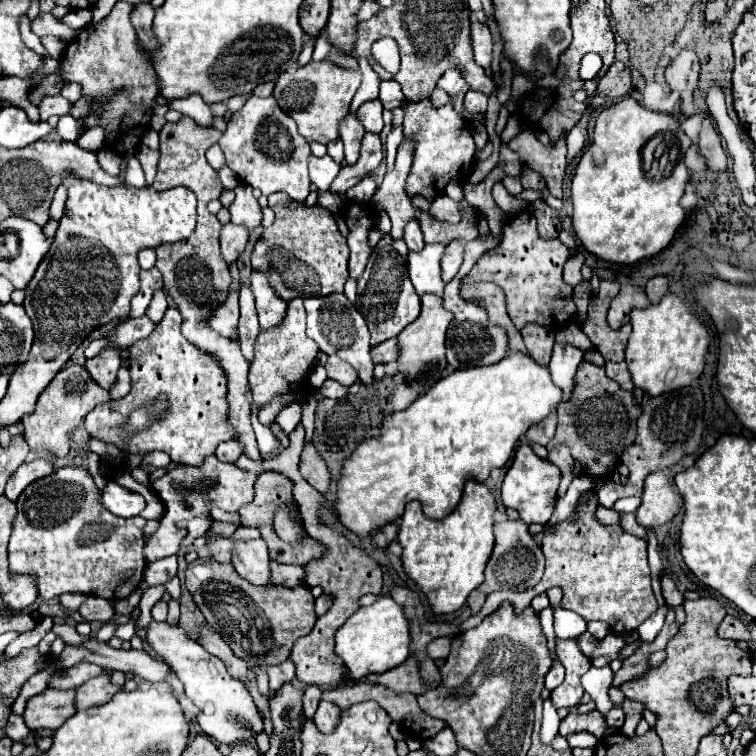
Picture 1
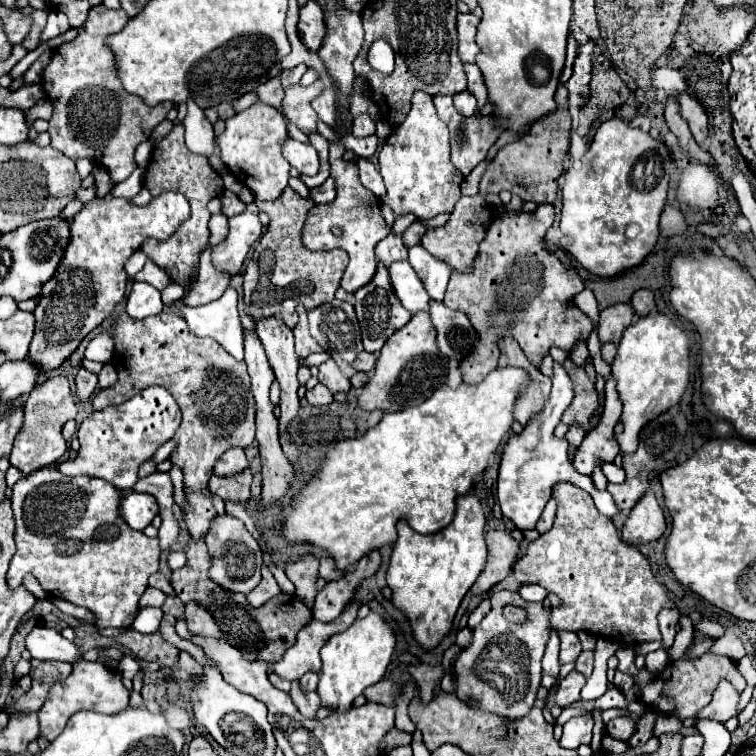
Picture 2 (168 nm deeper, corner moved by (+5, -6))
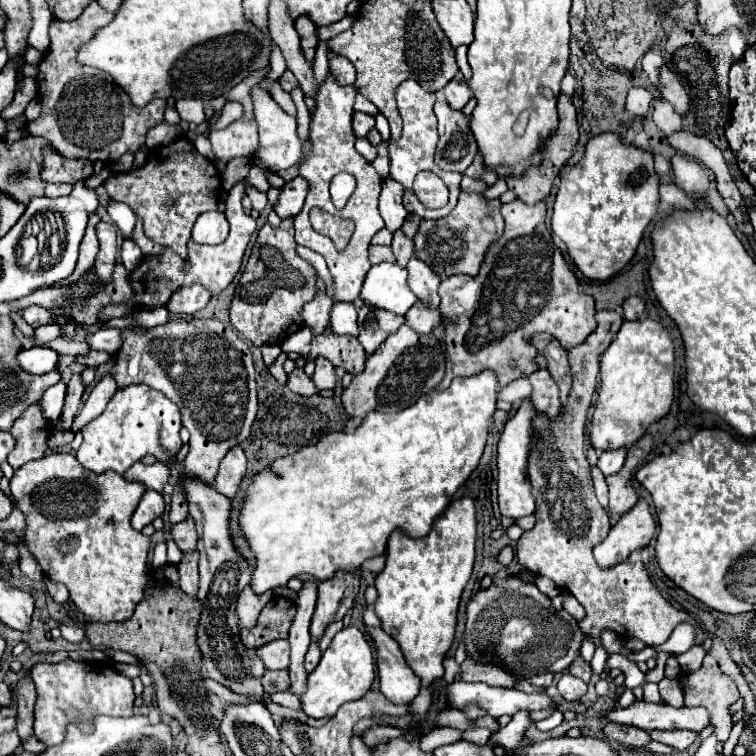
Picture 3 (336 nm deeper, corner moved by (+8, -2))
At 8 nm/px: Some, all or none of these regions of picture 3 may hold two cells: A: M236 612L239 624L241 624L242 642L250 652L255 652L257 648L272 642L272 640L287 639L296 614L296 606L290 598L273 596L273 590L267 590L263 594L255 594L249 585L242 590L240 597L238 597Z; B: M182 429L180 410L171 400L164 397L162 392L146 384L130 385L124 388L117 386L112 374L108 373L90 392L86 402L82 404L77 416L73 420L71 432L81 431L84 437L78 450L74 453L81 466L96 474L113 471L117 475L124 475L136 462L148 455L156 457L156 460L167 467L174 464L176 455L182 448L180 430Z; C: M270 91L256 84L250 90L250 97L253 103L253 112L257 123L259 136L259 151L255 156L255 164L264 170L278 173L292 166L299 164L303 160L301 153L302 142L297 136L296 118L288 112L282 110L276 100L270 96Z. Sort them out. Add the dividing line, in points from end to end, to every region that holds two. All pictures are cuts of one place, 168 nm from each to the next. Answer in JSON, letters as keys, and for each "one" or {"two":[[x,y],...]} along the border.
{"A":{"two":[[273,596],[261,609],[252,627],[241,627]]},"B":{"two":[[118,387],[100,413],[90,420],[81,431]]},"C":"one"}

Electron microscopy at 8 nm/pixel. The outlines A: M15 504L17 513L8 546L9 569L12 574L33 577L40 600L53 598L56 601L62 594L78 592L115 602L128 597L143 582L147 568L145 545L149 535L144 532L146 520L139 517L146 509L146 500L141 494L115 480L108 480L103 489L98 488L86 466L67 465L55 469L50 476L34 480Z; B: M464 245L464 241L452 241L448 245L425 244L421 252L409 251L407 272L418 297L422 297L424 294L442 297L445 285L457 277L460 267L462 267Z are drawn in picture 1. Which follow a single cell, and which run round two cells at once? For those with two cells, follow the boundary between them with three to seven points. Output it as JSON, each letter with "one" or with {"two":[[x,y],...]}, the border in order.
{"A":{"two":[[101,489],[100,502],[110,511],[126,518],[138,517]]},"B":{"two":[[445,245],[442,257],[439,260],[440,276],[445,284]]}}

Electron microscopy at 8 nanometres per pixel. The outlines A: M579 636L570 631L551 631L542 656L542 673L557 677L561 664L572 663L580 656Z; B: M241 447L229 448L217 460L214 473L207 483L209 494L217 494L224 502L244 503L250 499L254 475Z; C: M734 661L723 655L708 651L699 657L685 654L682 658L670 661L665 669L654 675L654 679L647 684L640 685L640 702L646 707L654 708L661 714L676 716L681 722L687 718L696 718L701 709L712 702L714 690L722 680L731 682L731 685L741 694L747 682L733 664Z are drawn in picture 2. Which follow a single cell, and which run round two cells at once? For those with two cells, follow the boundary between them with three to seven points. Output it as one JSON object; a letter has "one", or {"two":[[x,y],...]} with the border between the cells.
{"A":{"two":[[558,631],[559,653],[557,659],[560,664]]},"B":{"two":[[248,467],[225,476],[213,473]]},"C":"one"}

